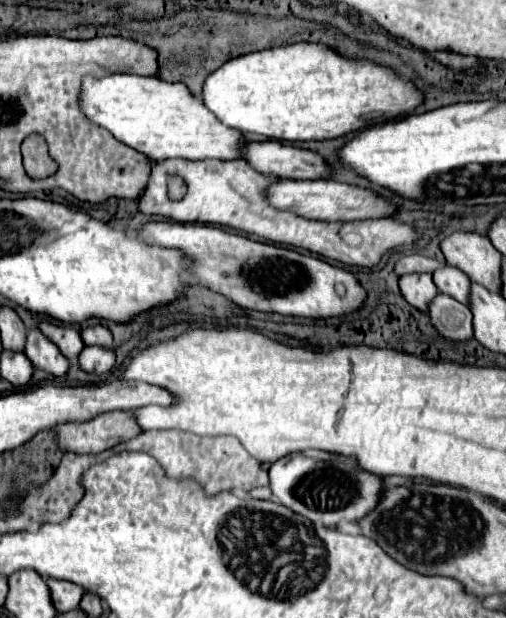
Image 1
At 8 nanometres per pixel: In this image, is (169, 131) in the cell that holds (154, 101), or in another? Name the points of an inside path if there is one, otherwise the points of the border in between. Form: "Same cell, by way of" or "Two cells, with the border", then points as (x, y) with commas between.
Same cell, by way of (162, 129)

